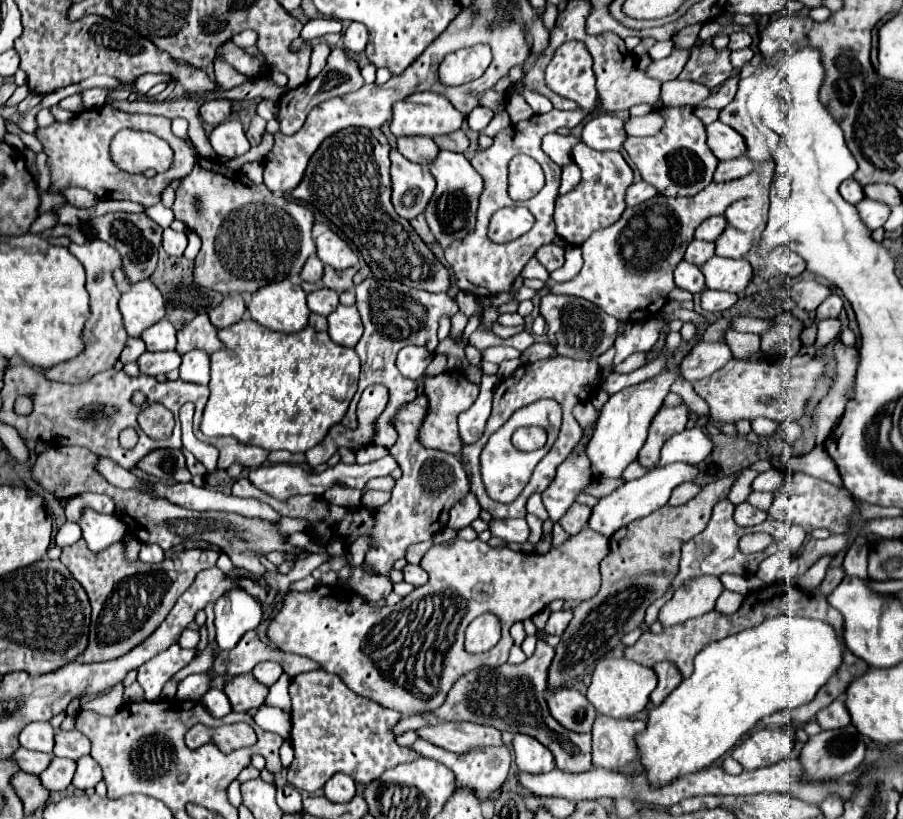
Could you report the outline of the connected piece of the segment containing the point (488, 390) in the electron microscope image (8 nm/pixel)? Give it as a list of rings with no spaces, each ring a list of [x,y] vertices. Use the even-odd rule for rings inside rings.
[[[482,376],[482,384],[480,384],[480,396],[476,398],[476,402],[460,414],[458,418],[458,426],[460,426],[460,438],[464,444],[472,444],[476,442],[476,438],[482,436],[486,420],[490,416],[490,406],[492,406],[492,394],[494,394],[494,386],[496,386],[498,378],[496,376]]]

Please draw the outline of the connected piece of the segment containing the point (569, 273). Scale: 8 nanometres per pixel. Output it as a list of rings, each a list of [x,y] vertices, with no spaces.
[[[564,246],[564,250],[566,250],[566,262],[564,262],[564,266],[550,274],[550,278],[554,282],[572,280],[580,272],[580,268],[582,268],[582,250],[580,250],[580,246]]]

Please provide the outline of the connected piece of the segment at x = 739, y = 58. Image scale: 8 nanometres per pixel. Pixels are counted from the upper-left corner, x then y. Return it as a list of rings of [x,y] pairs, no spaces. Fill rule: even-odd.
[[[750,48],[736,50],[736,52],[730,54],[730,62],[732,62],[732,66],[734,66],[736,70],[740,70],[746,62],[750,62],[750,58],[752,58],[752,50],[750,50]]]

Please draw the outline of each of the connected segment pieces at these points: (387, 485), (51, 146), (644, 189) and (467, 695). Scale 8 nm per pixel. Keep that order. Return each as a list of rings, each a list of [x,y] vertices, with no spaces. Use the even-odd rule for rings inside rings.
[[[382,476],[382,478],[376,478],[376,480],[370,480],[366,490],[381,490],[391,492],[394,488],[394,478],[392,476]]]
[[[102,106],[102,108],[92,108],[84,110],[70,122],[54,122],[48,128],[40,128],[36,132],[38,140],[44,144],[44,152],[50,156],[48,166],[52,170],[52,190],[64,190],[70,186],[80,186],[96,194],[96,198],[102,200],[134,200],[142,206],[154,206],[160,202],[160,194],[166,186],[170,186],[172,180],[180,180],[188,176],[188,172],[194,168],[194,152],[190,146],[176,138],[170,130],[170,120],[164,116],[150,116],[150,114],[126,114],[122,110]],[[132,128],[132,130],[150,130],[162,140],[170,144],[174,150],[174,162],[168,172],[156,174],[154,178],[142,178],[142,176],[132,176],[114,166],[114,162],[108,156],[108,148],[116,132]]]
[[[638,182],[638,184],[628,186],[628,190],[624,194],[624,202],[626,202],[626,206],[636,206],[652,196],[656,196],[656,188],[648,186],[646,182]]]
[[[538,640],[534,656],[526,658],[522,664],[512,666],[504,664],[500,668],[476,668],[462,678],[456,680],[452,690],[446,696],[446,702],[434,712],[440,720],[452,722],[474,722],[494,726],[498,730],[508,732],[524,732],[538,742],[542,742],[554,754],[556,766],[564,772],[586,772],[590,770],[590,734],[576,734],[564,726],[560,726],[554,718],[550,718],[544,690],[548,666],[554,658],[554,648],[546,644],[546,640]]]

